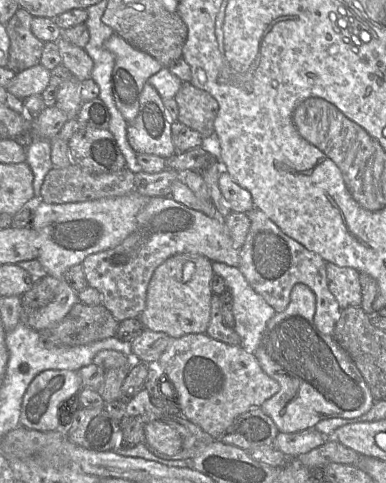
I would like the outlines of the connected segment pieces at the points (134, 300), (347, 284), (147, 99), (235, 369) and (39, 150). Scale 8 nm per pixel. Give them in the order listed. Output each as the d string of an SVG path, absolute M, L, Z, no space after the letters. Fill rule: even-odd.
M158 196L150 198L140 210L135 230L122 243L87 256L81 264L88 286L102 294L102 304L121 322L140 316L146 307L147 289L155 269L177 254L198 254L233 267L240 263L240 250L234 248L223 219L207 216L170 196Z
M326 262L326 273L329 289L341 309L361 305L362 293L358 270Z
M146 82L137 116L127 126L127 139L136 153L168 159L176 153L168 111L156 89Z
M206 333L187 334L174 339L157 362L178 391L184 417L201 427L214 439L218 439L236 417L250 408L260 407L280 389L279 383L265 373L254 354L245 351L241 345L226 344Z
M35 137L28 146L26 163L30 166L33 175L33 189L37 200L41 196L41 186L47 173L53 168L51 160L50 140Z

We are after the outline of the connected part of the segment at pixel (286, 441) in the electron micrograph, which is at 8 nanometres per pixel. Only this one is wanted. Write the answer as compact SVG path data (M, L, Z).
M313 427L301 432L279 432L272 446L284 453L287 458L297 458L325 444L327 441L328 436Z

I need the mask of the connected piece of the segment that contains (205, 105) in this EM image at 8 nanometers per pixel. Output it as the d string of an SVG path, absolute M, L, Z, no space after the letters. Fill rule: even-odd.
M183 82L175 100L178 121L197 131L202 139L211 139L215 133L214 121L219 107L215 98L191 82Z

